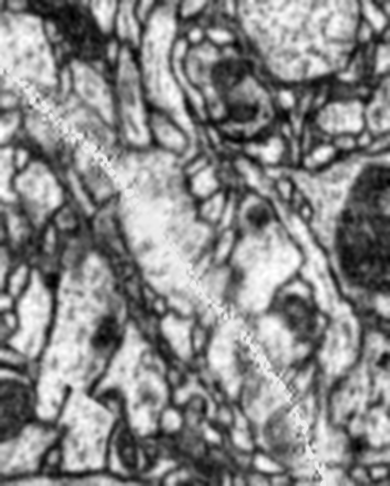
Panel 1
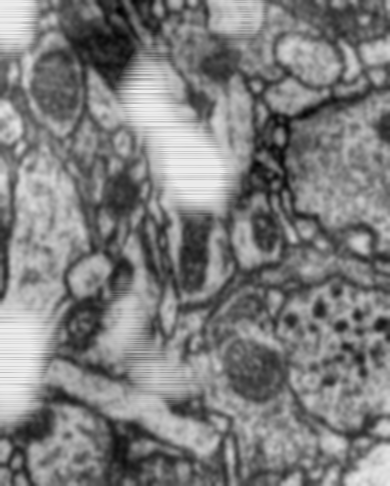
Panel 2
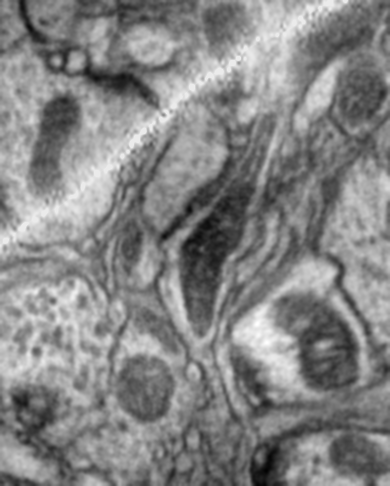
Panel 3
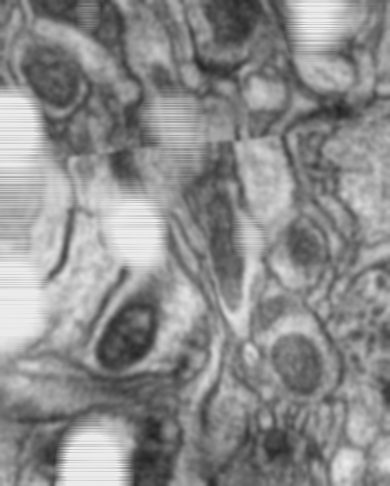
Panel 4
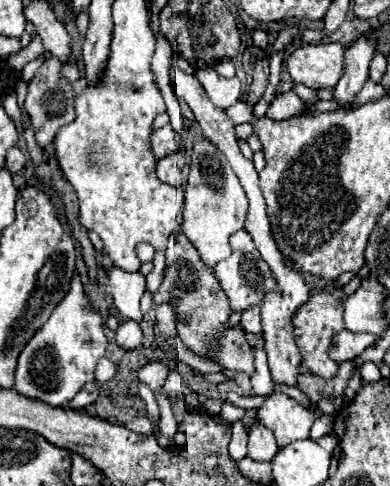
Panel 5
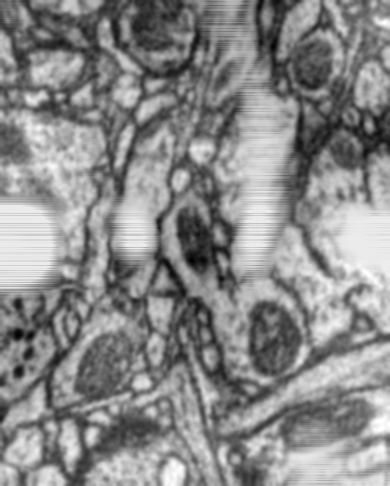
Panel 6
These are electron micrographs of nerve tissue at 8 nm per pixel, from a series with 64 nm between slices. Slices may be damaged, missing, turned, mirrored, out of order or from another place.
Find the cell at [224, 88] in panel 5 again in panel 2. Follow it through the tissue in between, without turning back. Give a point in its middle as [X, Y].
[288, 99]

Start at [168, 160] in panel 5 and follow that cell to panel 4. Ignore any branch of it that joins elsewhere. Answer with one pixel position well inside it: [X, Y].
[194, 163]

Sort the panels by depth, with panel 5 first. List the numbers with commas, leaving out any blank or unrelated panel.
5, 1, 6, 4, 3, 2

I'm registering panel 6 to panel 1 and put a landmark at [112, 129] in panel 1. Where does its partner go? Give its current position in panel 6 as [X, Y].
[290, 55]

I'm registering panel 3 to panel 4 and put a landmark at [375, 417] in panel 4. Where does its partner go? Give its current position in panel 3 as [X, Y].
[63, 433]

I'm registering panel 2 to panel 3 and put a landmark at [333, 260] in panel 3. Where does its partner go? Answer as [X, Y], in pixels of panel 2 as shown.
[72, 267]

